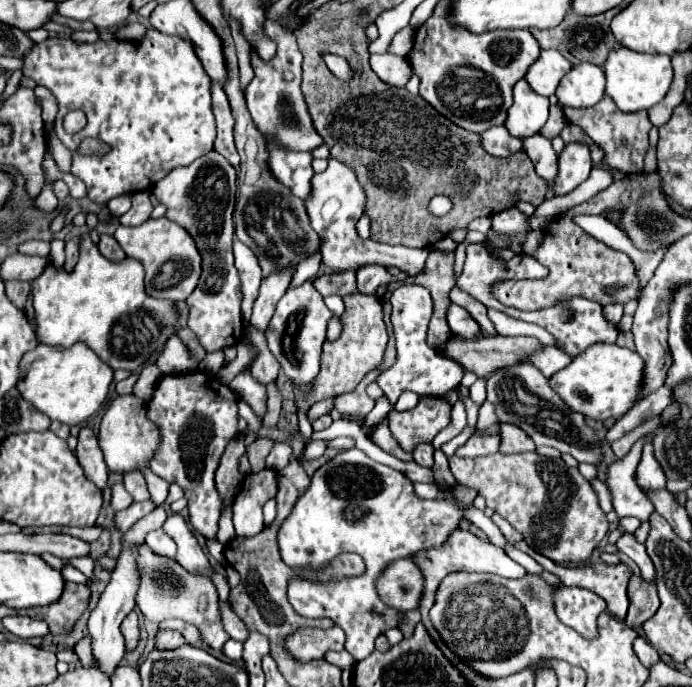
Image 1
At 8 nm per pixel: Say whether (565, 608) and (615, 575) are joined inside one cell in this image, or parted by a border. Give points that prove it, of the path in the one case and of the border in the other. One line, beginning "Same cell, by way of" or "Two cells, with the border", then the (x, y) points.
Two cells, with the border (561, 585), (565, 587), (587, 588), (588, 590), (595, 592), (596, 594), (598, 594), (598, 596), (601, 596), (606, 601), (607, 611)

